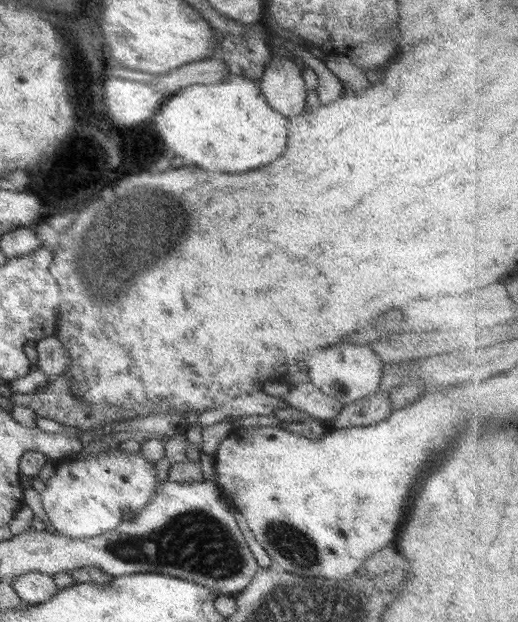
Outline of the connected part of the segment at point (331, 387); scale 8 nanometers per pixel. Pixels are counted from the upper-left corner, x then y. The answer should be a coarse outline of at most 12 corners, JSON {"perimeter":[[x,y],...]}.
{"perimeter":[[337,344],[305,369],[344,406],[377,392],[382,360],[372,347]]}

